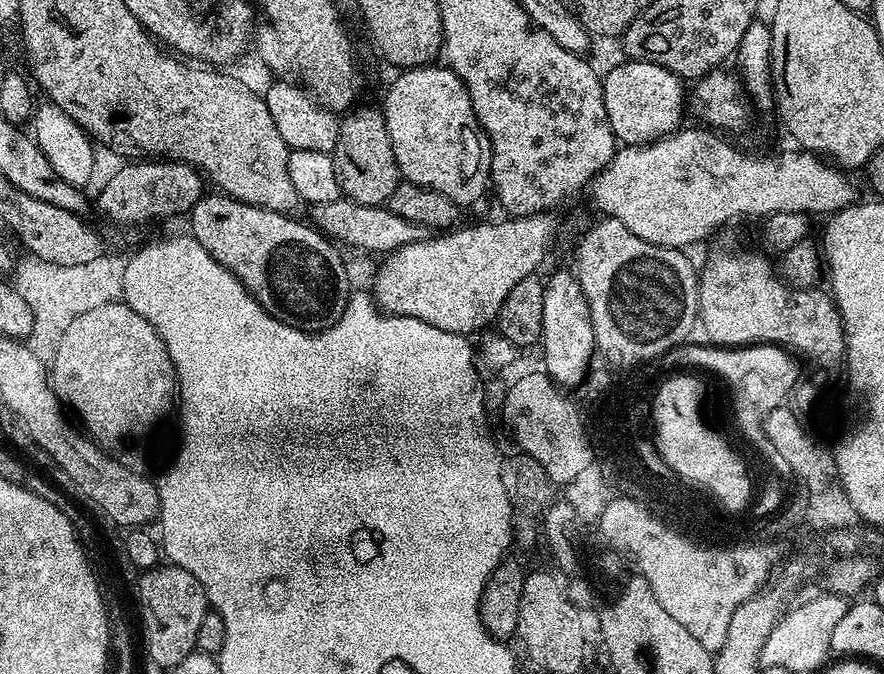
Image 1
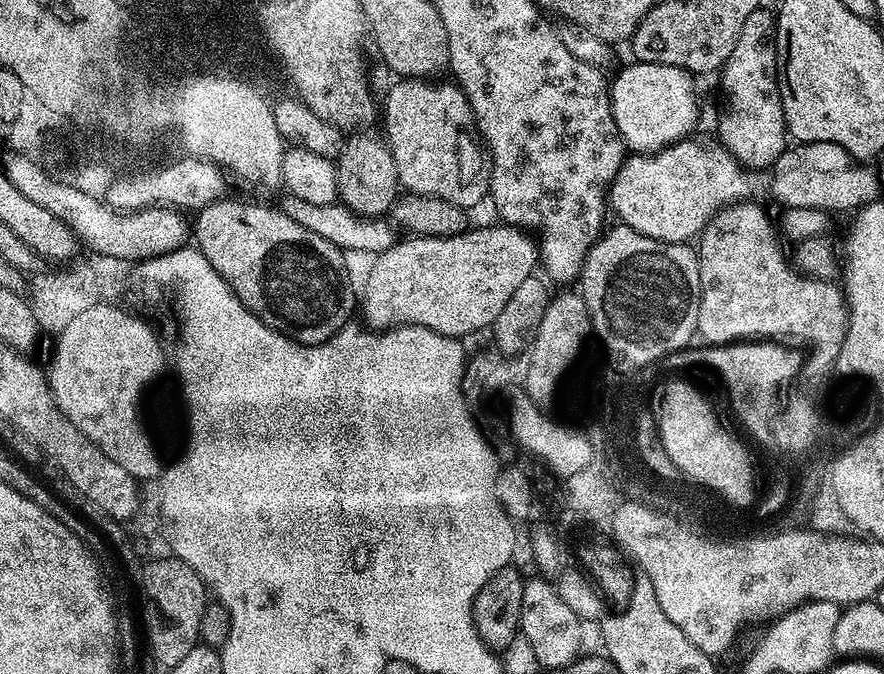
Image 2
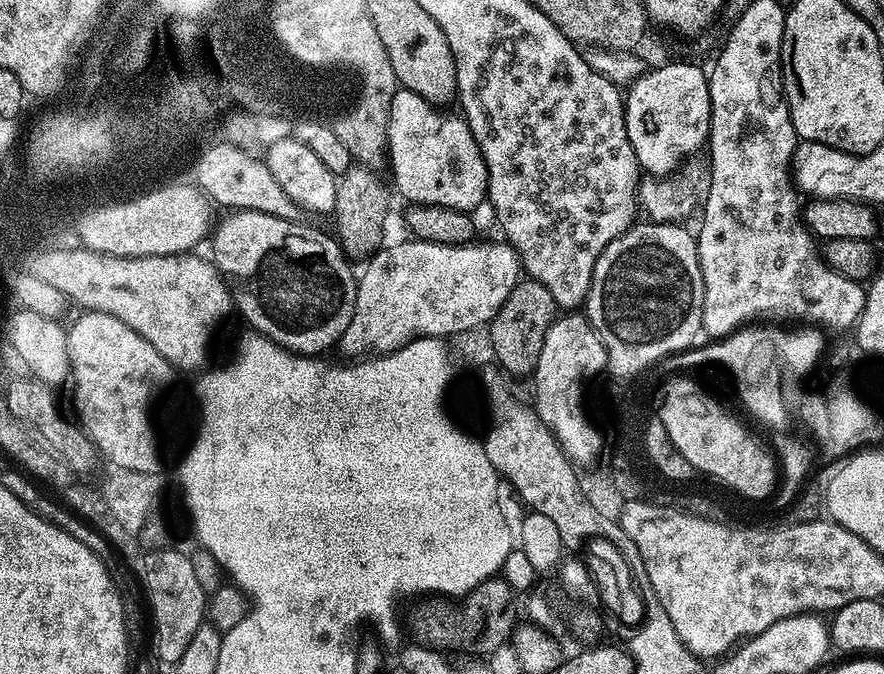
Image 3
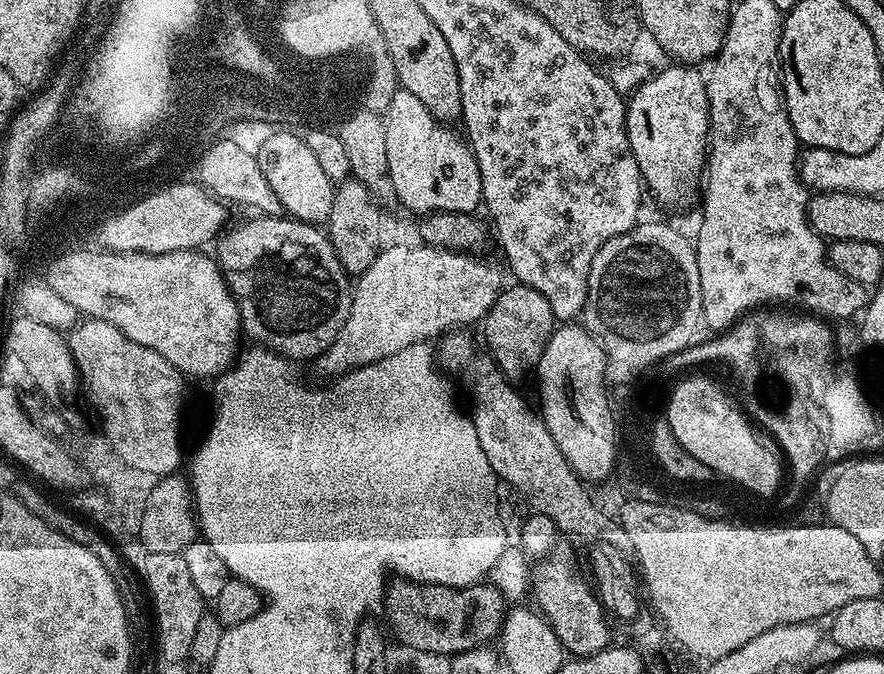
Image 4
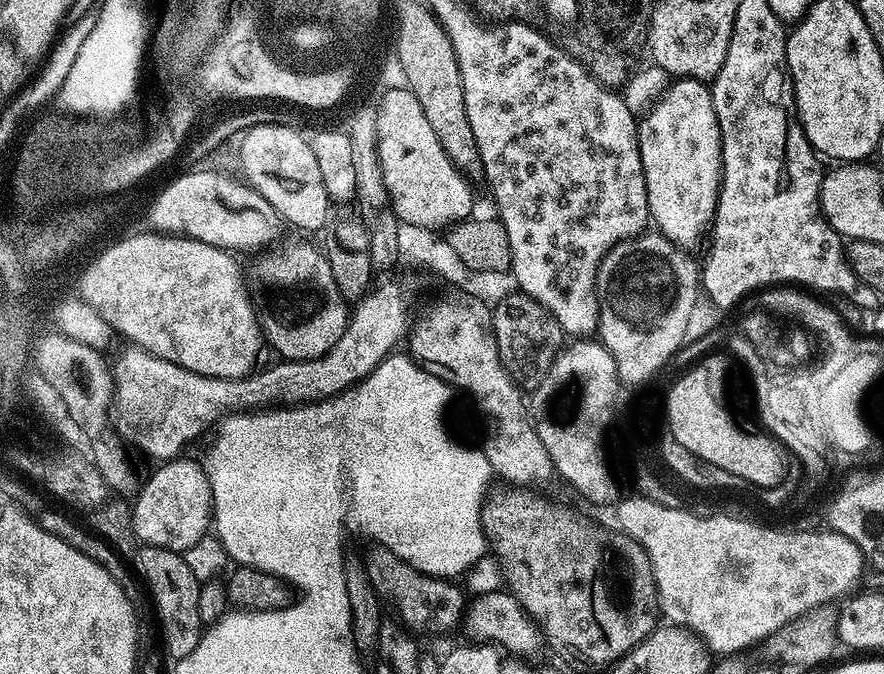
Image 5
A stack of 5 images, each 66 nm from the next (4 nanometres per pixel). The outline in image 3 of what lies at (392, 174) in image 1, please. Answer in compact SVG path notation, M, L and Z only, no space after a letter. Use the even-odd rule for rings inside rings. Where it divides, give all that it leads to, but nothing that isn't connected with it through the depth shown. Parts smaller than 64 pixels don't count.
M356 162L346 171L339 173L336 181L336 211L334 213L334 219L336 219L338 226L338 234L336 233L336 236L340 241L341 248L352 258L364 255L364 257L367 257L375 253L384 242L382 241L384 219L388 216L388 207L392 204L393 193L390 191L390 188L390 193L388 193L388 188L384 185L383 178L376 171L375 167L365 166L362 163Z

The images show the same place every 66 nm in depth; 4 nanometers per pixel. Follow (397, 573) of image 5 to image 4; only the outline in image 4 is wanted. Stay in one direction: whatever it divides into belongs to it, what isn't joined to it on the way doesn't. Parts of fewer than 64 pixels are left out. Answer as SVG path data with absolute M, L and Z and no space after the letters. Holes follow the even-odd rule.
M396 578L384 589L382 612L388 615L388 624L401 645L451 658L470 650L468 644L464 644L467 640L469 605L469 597L461 589Z

